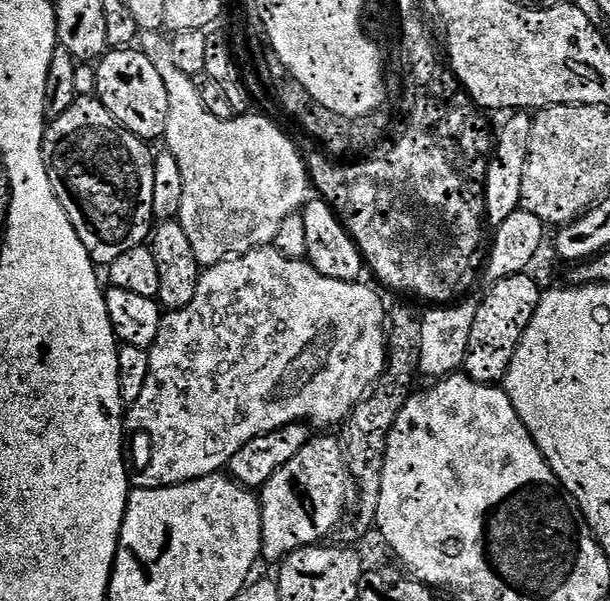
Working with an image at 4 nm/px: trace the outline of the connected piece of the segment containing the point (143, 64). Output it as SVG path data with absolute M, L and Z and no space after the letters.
M118 47L116 50L110 50L96 61L97 68L97 89L95 95L97 99L107 106L107 110L121 125L131 134L135 134L139 139L146 142L160 141L165 135L165 127L169 121L169 95L167 86L163 78L159 78L159 70L155 62L144 51L132 52L132 47Z

